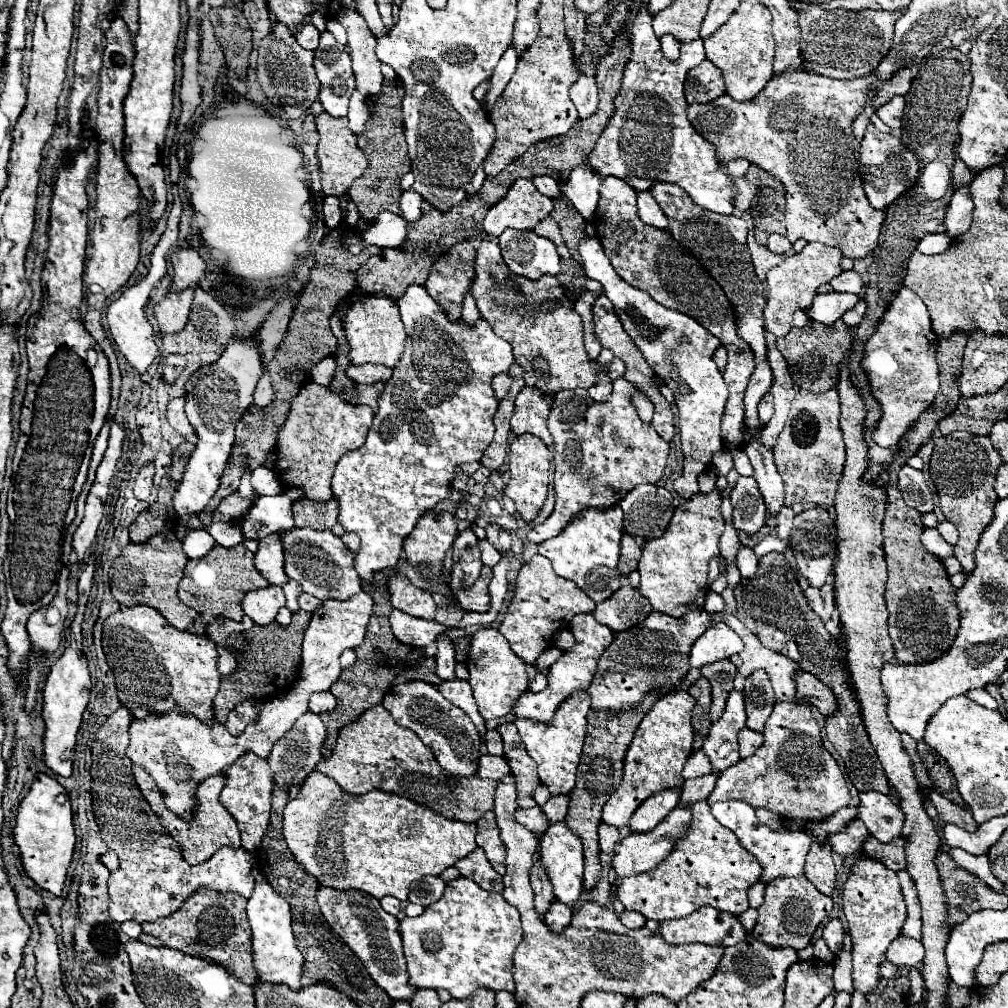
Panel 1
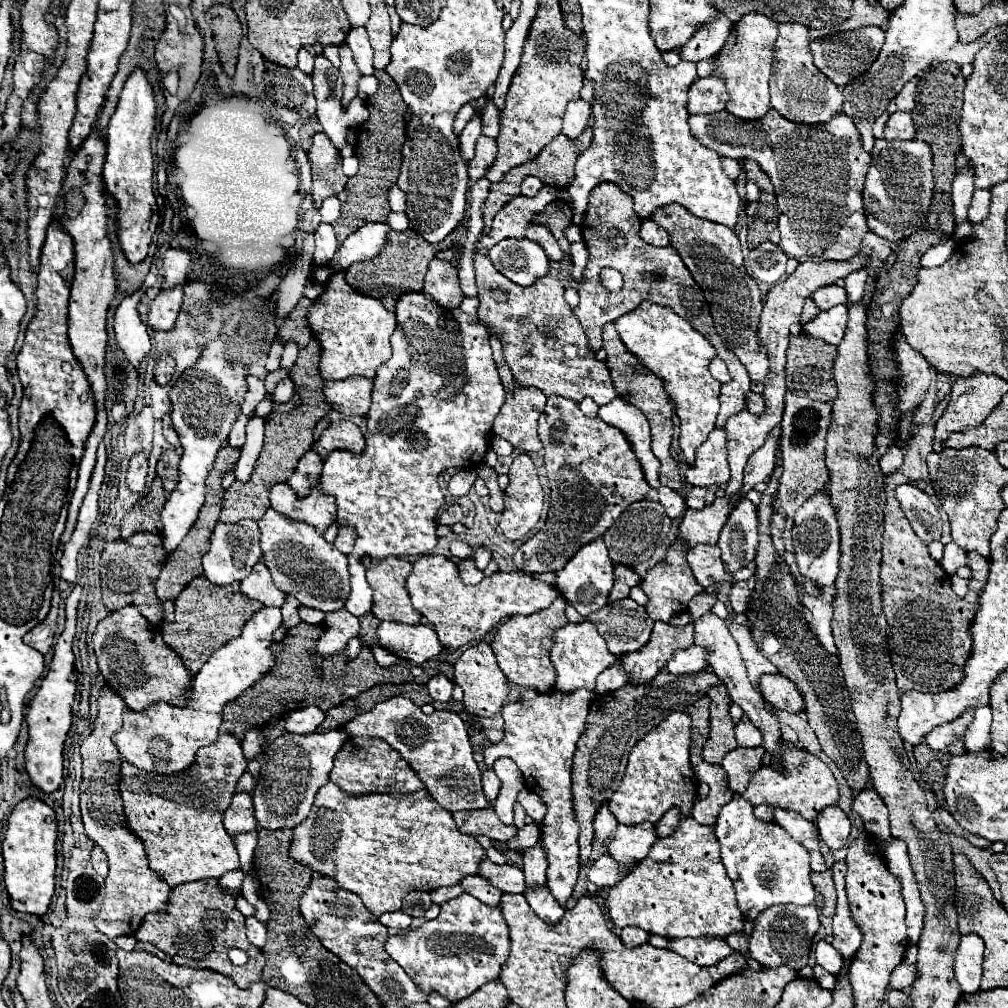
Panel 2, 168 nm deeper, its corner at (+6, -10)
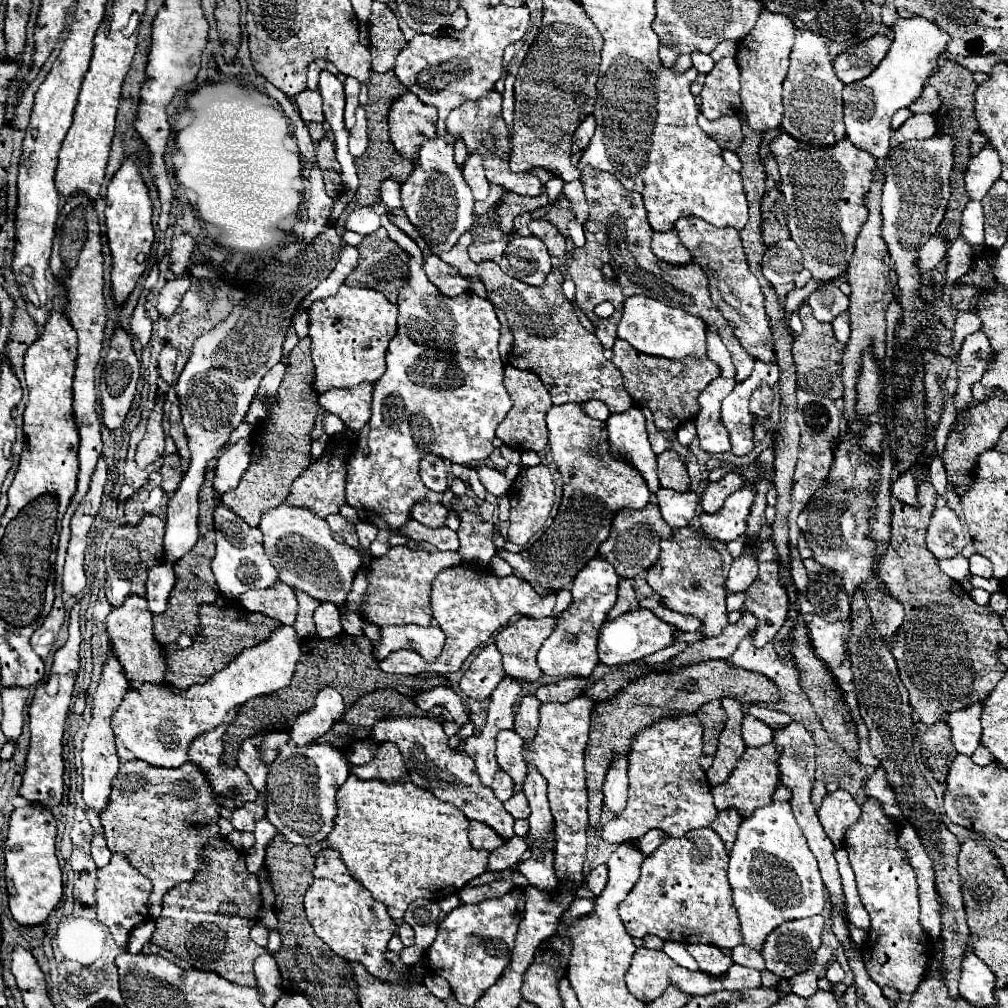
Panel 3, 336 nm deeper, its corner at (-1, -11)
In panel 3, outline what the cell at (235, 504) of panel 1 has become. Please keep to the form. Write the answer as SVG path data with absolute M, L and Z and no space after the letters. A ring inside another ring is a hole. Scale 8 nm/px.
M309 338L299 344L287 356L287 368L279 386L279 398L263 420L259 420L251 434L251 464L245 470L239 486L223 494L223 502L249 526L259 526L261 516L285 502L293 480L311 464L311 430L315 426L319 402L313 390L313 362L309 350Z

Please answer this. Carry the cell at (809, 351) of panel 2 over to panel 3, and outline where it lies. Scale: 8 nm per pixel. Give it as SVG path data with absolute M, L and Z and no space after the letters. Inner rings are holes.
M803 304L799 308L799 316L803 322L803 332L795 336L793 342L793 360L797 366L797 384L799 386L811 386L811 388L821 388L821 394L829 396L831 400L843 398L843 382L841 382L841 356L845 346L835 340L831 324L821 324L815 320L811 314L811 308Z

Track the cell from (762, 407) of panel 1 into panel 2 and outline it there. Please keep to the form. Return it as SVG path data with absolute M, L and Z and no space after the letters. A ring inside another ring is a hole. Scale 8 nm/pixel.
M750 391L750 393L746 395L746 405L748 405L748 411L750 411L752 415L758 415L758 417L764 415L764 397L762 397L762 395Z

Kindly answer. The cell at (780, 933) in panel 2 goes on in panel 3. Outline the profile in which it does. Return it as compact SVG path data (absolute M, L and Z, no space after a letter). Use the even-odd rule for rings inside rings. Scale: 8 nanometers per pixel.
M813 916L813 918L785 922L777 930L773 930L763 948L767 970L779 978L791 978L803 970L809 970L815 964L815 950L821 946L823 926L825 926L823 916Z

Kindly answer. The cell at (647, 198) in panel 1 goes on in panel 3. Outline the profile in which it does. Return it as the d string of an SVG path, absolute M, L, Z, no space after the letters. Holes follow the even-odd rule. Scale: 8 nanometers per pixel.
M677 230L653 232L651 250L661 262L667 262L671 266L685 266L693 260L689 250L681 244L681 240L677 236Z

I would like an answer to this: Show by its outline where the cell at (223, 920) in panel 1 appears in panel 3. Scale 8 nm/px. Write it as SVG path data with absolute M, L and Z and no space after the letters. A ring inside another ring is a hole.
M219 836L207 846L207 866L199 870L197 878L171 888L163 896L163 912L155 920L157 930L151 942L197 970L221 974L225 980L241 986L255 986L253 962L267 950L255 946L249 930L257 924L261 900L257 874L247 870L245 852L233 848L225 836Z

